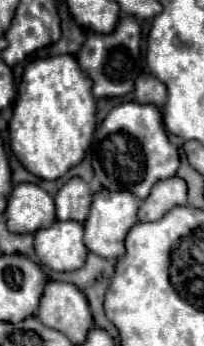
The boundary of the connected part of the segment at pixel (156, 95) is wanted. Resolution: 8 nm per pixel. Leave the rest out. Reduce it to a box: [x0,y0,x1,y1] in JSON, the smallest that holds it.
[134,75,166,107]

